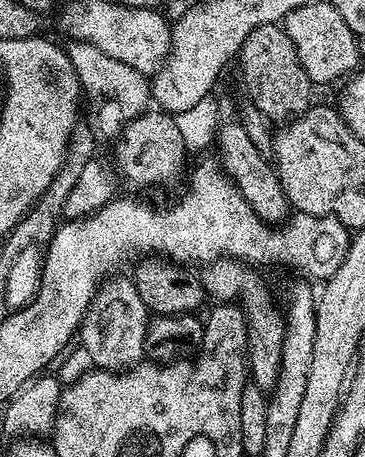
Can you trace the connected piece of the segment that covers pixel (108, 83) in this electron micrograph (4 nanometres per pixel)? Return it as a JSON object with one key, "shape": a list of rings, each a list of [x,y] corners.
{"shape":[[[82,43],[79,49],[82,53],[74,51],[72,59],[81,80],[84,99],[87,101],[87,116],[93,119],[91,128],[98,137],[116,138],[126,124],[150,111],[150,81],[139,70],[97,51],[96,46],[91,43]]]}

